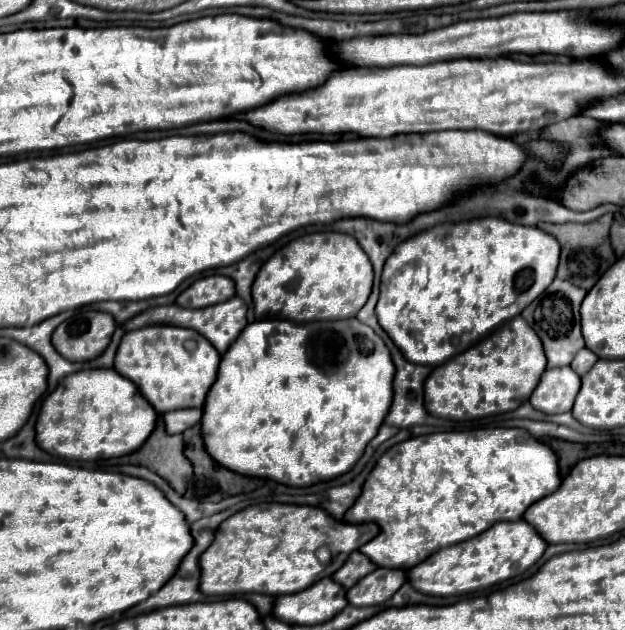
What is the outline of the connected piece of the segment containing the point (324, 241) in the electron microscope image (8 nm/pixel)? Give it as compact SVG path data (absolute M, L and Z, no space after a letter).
M340 232L306 234L280 248L260 268L252 284L252 304L256 320L266 316L292 320L296 324L312 320L344 320L356 316L372 290L372 264L354 236Z

